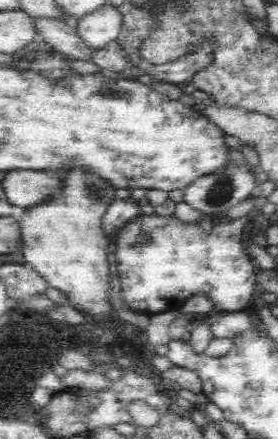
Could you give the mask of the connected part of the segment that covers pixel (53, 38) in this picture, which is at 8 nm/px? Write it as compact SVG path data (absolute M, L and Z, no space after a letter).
M76 18L72 24L52 19L39 19L34 24L37 36L68 59L92 62L96 49L88 47L77 34Z

